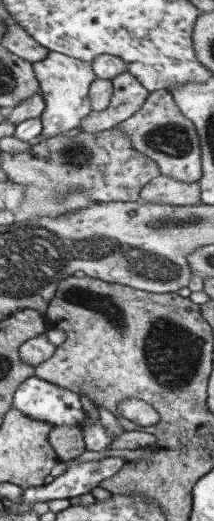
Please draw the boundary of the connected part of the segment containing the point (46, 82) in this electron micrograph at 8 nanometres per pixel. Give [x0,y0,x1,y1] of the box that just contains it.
[32,51,95,137]

